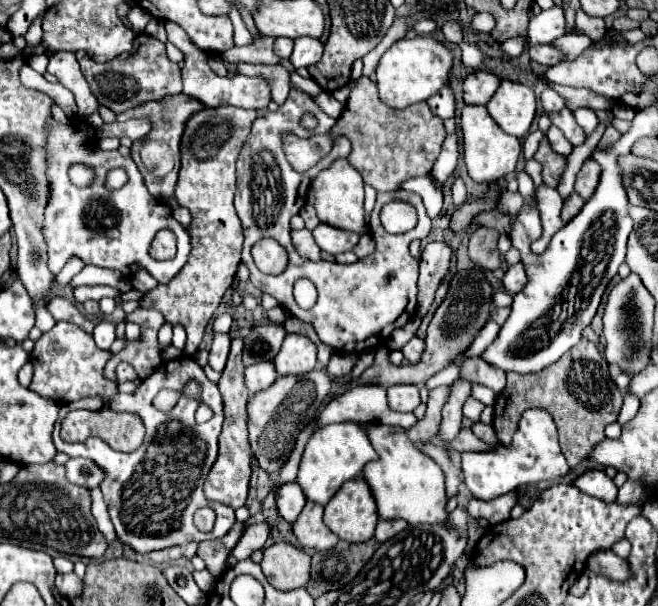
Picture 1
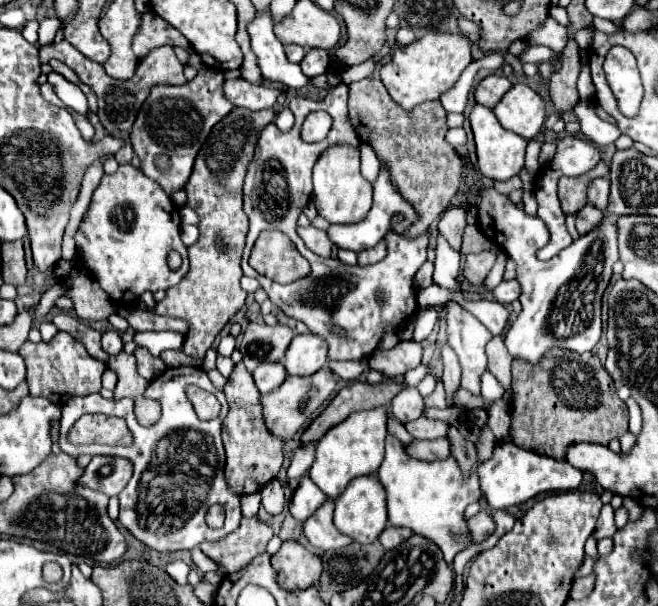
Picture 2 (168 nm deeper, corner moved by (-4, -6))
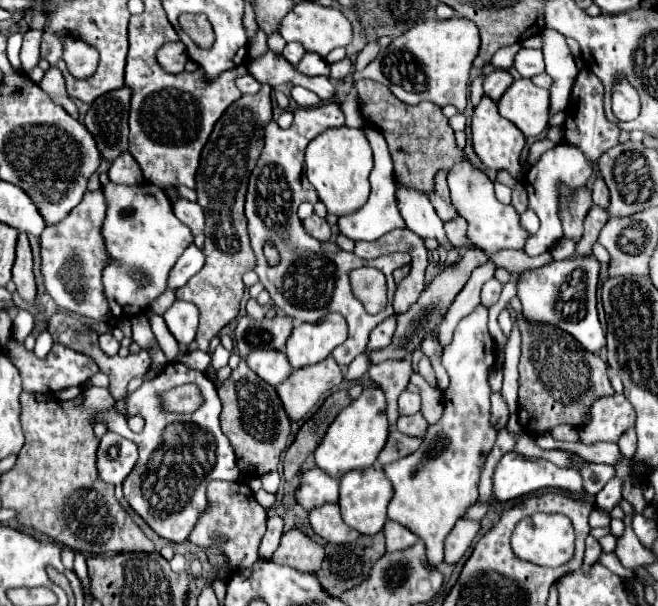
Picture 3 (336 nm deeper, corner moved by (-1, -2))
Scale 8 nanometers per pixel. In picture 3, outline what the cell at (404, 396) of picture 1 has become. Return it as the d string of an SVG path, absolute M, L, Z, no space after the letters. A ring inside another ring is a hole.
M404 390L398 398L398 410L400 414L416 414L420 412L420 396L416 392Z

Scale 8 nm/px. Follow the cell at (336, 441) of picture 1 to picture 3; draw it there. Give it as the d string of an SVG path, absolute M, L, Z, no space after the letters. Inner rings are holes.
M364 388L360 398L346 406L330 424L324 440L314 452L316 466L334 478L342 478L346 472L356 468L368 468L376 462L380 450L386 444L386 438L388 438L386 394L382 392L382 388Z

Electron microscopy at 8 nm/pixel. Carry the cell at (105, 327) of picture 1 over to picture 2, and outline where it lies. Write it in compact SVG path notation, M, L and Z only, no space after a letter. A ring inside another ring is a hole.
M109 330L109 332L103 332L103 338L101 338L101 346L107 354L115 356L123 350L123 342L121 342L121 336L115 332L115 330Z

